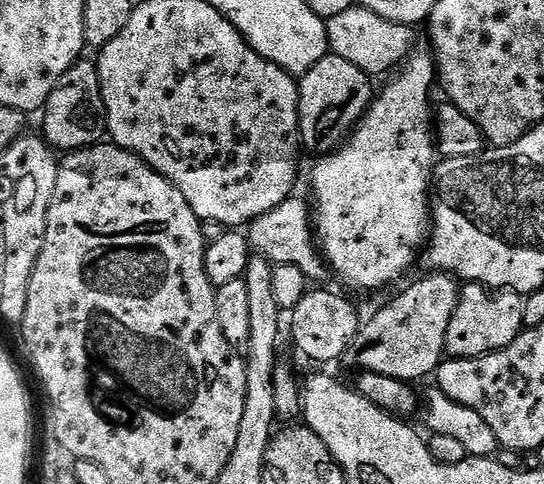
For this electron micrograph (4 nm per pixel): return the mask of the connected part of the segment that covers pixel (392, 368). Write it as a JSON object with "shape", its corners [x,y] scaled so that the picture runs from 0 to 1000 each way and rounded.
{"shape":[[[824,564],[787,566],[776,576],[763,579],[754,593],[739,591],[735,595],[739,601],[710,634],[697,636],[673,667],[669,661],[662,669],[660,690],[638,727],[638,742],[656,756],[658,769],[680,767],[739,787],[781,783],[787,775],[790,781],[801,769],[803,756],[813,750],[818,733],[818,690],[822,671],[829,671],[829,647],[836,647],[844,585]]]}

